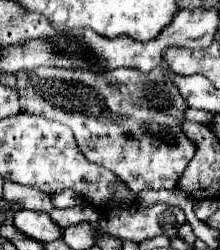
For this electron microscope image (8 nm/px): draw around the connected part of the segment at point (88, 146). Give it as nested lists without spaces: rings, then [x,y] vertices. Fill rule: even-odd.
[[[162,65],[152,69],[150,73],[142,73],[136,69],[114,69],[102,75],[96,75],[92,71],[40,67],[36,71],[18,75],[18,95],[24,113],[40,115],[68,125],[74,131],[82,155],[90,163],[102,165],[118,175],[134,197],[148,189],[176,189],[180,175],[196,153],[196,143],[182,131],[188,103],[184,103],[184,97],[180,95],[180,91],[176,91],[172,79],[166,77]]]

